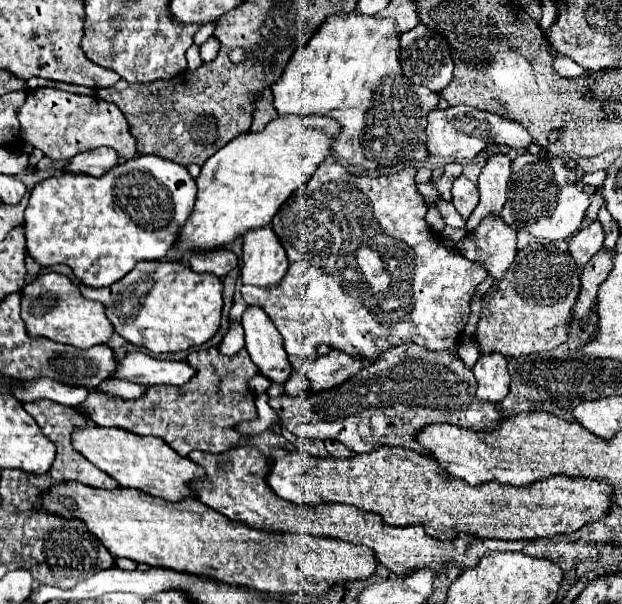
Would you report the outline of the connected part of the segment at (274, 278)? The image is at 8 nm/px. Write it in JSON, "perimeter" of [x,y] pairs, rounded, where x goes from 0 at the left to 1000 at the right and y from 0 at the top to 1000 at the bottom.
{"perimeter":[[[436,374],[397,381],[391,387],[391,470],[439,474],[465,444],[461,417]]]}

